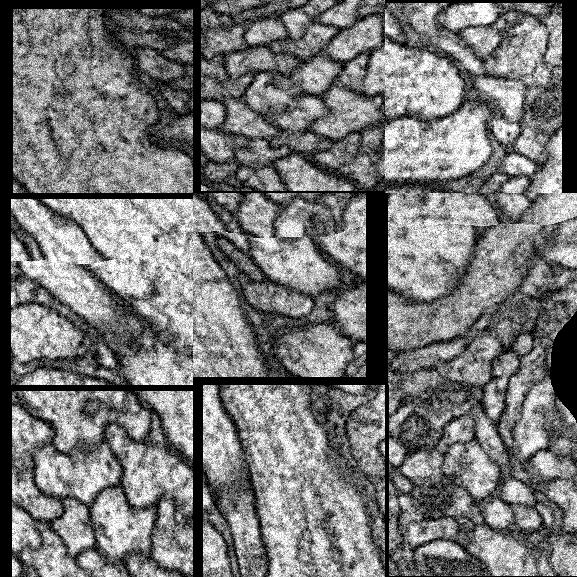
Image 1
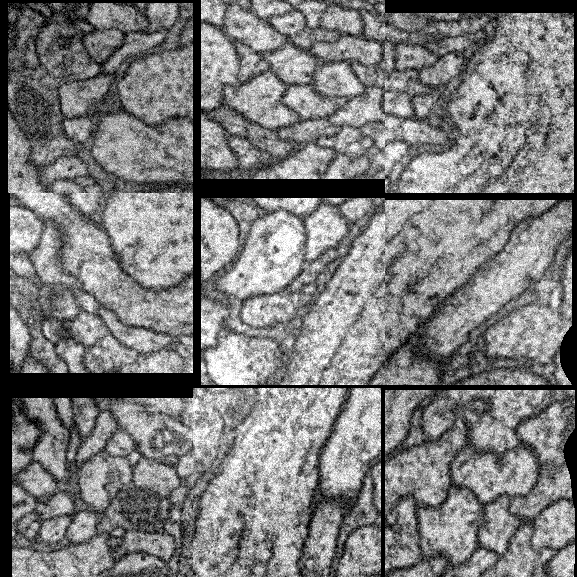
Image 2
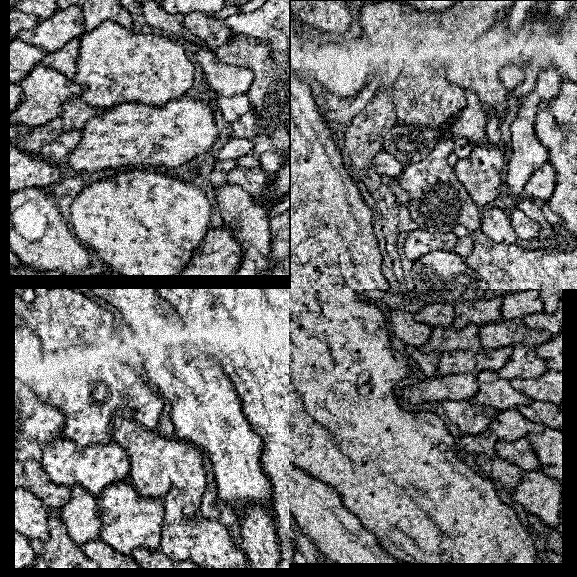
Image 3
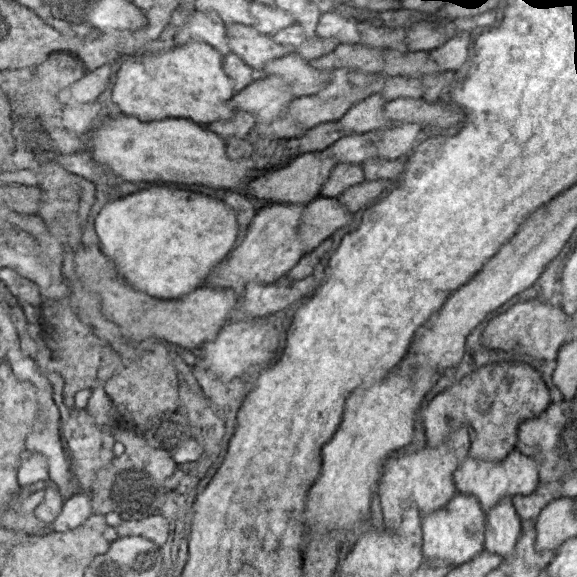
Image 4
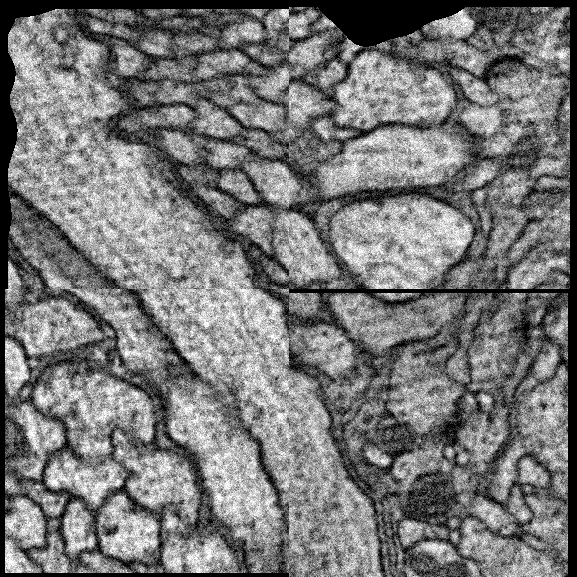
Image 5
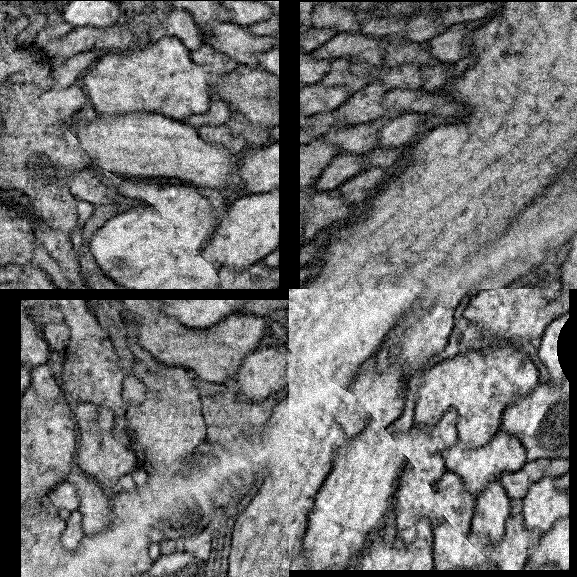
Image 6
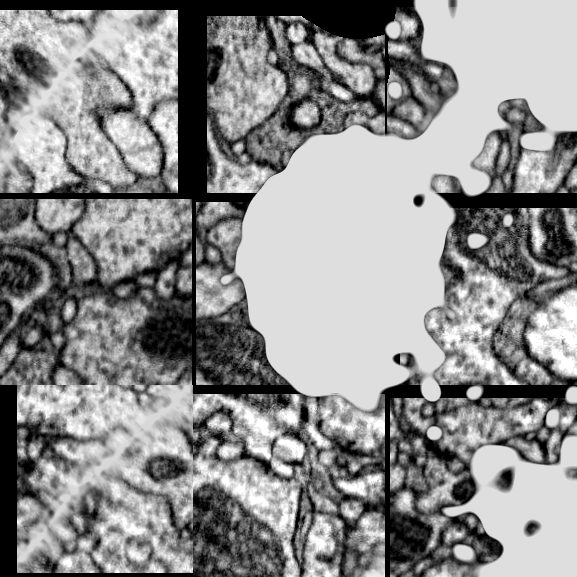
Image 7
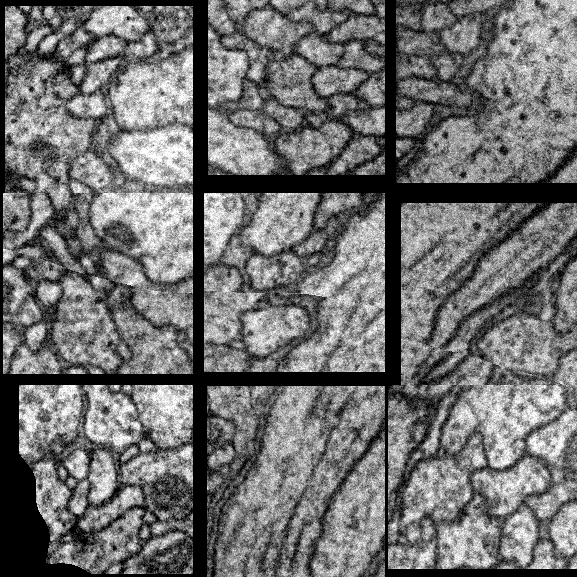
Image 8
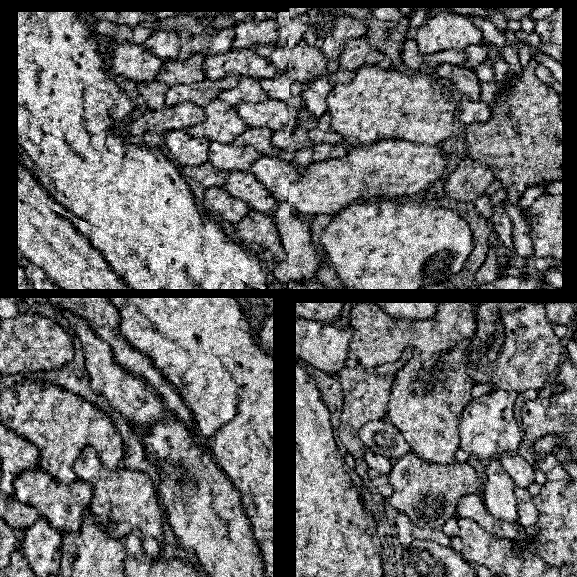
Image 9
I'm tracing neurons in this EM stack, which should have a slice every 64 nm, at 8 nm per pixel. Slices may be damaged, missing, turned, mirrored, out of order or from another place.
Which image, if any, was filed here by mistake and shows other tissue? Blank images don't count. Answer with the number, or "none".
7

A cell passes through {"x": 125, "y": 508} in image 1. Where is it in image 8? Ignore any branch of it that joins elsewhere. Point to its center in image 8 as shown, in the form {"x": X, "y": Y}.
{"x": 473, "y": 543}

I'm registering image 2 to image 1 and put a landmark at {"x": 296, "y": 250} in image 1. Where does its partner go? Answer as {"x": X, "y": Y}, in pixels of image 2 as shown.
{"x": 256, "y": 261}

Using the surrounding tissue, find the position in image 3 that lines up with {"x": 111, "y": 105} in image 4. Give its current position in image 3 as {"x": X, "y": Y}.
{"x": 194, "y": 89}

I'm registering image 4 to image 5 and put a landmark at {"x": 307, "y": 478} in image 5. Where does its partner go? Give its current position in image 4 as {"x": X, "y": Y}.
{"x": 260, "y": 474}

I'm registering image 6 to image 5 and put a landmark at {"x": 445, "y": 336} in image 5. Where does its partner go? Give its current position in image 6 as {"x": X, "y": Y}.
{"x": 146, "y": 362}

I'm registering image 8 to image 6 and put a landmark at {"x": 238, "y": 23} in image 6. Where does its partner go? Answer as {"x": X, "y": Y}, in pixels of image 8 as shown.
{"x": 270, "y": 10}

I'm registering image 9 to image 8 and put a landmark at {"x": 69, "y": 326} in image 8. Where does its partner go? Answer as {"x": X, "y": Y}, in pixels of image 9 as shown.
{"x": 542, "y": 353}

